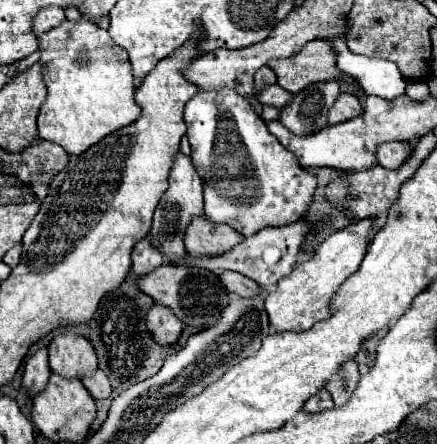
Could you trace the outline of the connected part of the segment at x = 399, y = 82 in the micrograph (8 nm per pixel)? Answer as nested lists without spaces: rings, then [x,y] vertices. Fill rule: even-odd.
[[[333,37],[331,43],[337,53],[337,67],[343,73],[355,77],[367,95],[377,95],[391,101],[405,93],[407,79],[401,75],[395,63],[385,59],[355,55],[347,49],[345,39],[341,37]]]

